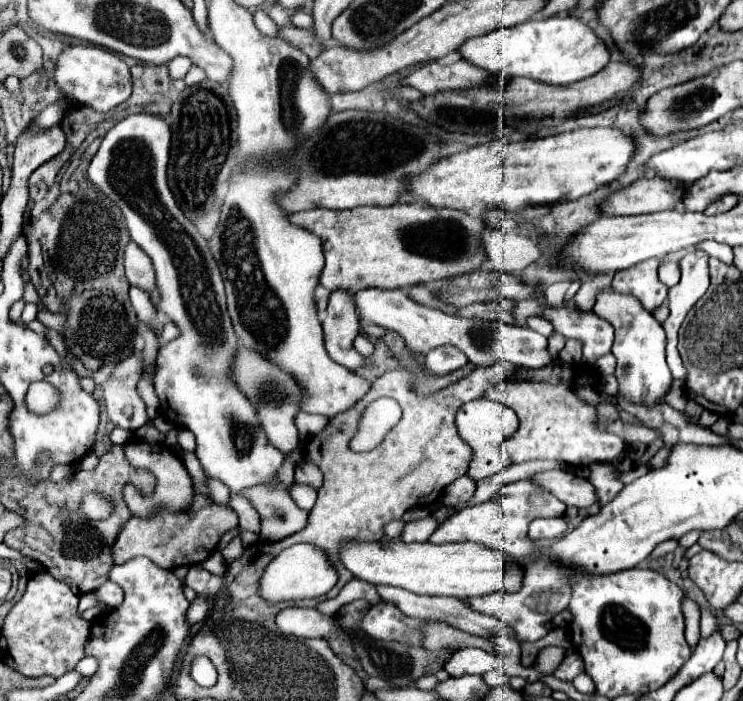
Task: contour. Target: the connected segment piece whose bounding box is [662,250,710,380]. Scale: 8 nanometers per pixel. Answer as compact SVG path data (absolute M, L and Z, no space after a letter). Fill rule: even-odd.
M692 250L688 252L680 262L680 282L676 286L672 286L668 290L668 308L670 308L670 316L662 322L662 328L666 330L666 338L668 338L668 344L666 344L666 360L668 360L668 366L670 366L670 372L674 378L678 380L684 380L686 372L684 372L684 366L682 366L682 360L678 356L678 350L676 350L676 344L678 344L678 330L680 330L680 324L684 322L686 314L690 312L690 308L698 302L698 298L702 298L710 286L710 278L708 278L708 254L702 252L702 250Z

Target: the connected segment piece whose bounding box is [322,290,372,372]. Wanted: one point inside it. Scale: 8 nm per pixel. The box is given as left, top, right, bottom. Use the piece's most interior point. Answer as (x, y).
(341, 326)

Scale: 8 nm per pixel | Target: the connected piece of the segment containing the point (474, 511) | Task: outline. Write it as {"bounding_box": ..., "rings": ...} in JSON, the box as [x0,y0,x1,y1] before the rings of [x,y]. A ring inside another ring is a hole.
{"bounding_box":[430,480,566,558],"rings":[[[518,480],[506,484],[510,490],[500,490],[494,498],[484,504],[468,506],[456,514],[452,514],[446,522],[442,522],[436,532],[430,536],[432,544],[446,544],[446,542],[478,542],[488,548],[504,550],[514,554],[516,558],[542,558],[544,550],[528,550],[528,524],[534,518],[556,518],[562,516],[566,504],[560,502],[556,496],[546,492],[540,486],[528,486],[530,480]]]}

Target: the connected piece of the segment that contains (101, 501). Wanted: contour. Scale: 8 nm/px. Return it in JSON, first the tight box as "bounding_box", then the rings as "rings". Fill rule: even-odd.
{"bounding_box":[82,494,112,520],"rings":[[[88,494],[82,502],[82,512],[90,520],[100,520],[100,518],[106,518],[112,512],[112,504],[110,504],[108,498],[104,498],[100,494]]]}

